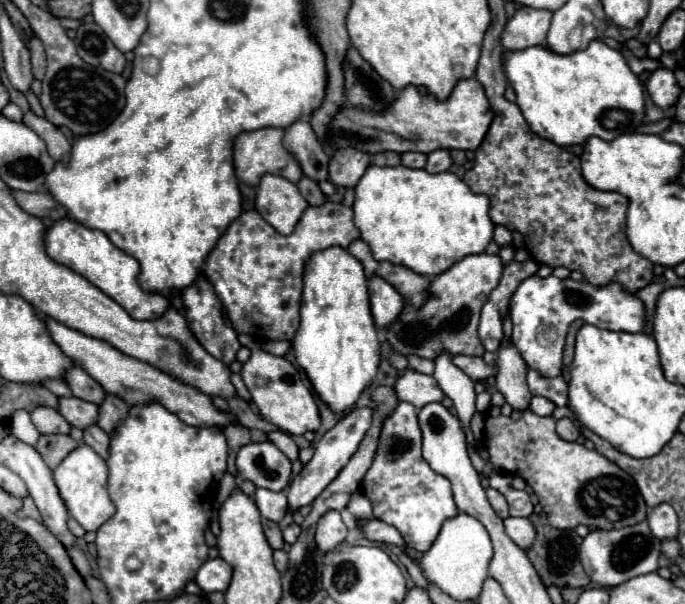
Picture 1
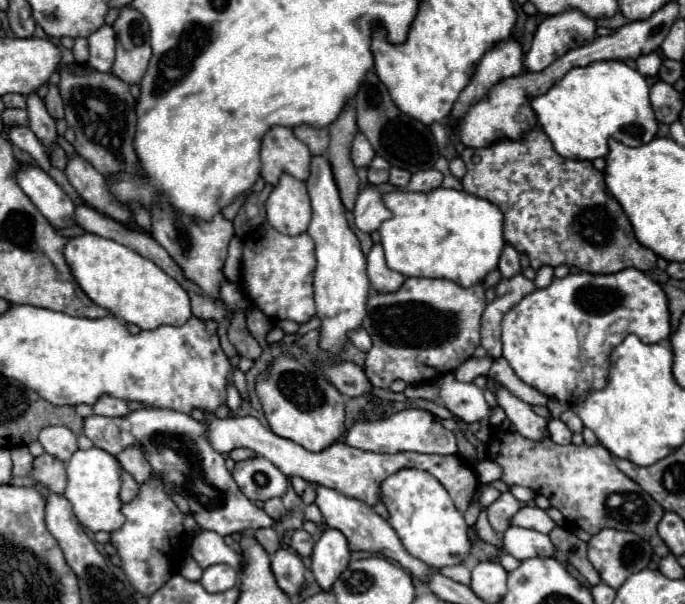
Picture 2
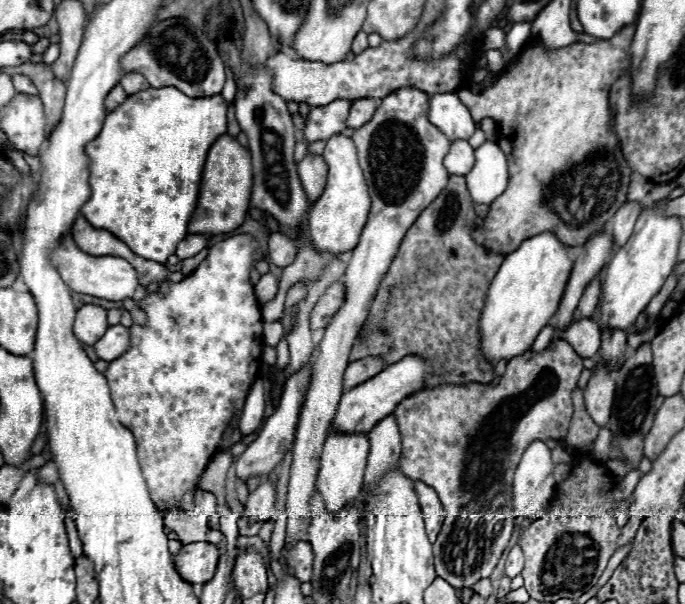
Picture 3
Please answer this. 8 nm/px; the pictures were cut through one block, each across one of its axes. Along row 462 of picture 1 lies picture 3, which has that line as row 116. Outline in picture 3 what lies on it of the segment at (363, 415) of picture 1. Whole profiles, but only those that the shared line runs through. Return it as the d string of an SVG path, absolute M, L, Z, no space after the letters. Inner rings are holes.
M334 100L326 106L314 106L304 122L306 142L328 140L346 130L346 116L352 100Z

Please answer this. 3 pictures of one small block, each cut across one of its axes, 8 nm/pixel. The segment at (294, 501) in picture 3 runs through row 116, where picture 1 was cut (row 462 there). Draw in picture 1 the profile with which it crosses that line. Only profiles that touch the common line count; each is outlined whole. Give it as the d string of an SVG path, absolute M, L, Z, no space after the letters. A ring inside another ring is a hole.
M398 402L394 412L386 418L374 462L364 474L360 488L372 502L374 518L392 524L402 534L404 542L420 552L426 552L428 544L436 540L440 524L458 512L452 498L450 480L442 474L436 474L422 458L422 434L416 418L416 408L404 402Z

